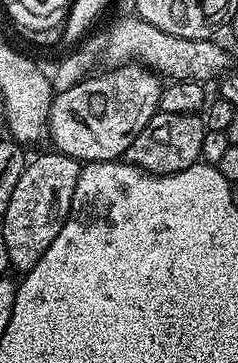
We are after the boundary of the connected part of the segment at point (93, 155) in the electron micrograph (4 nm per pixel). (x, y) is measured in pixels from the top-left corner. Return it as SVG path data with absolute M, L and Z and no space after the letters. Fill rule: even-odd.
M128 63L126 65L117 65L110 68L107 72L95 77L96 75L88 75L83 80L76 83L73 87L69 87L69 91L61 91L55 93L50 110L47 115L47 133L53 144L54 152L63 153L65 156L73 158L80 163L86 163L89 161L117 161L120 160L126 154L129 143L133 143L133 139L138 133L145 127L145 123L149 123L149 119L153 119L155 113L160 112L159 100L163 94L164 82L161 80L158 73L153 69L148 69L146 65L142 63Z

